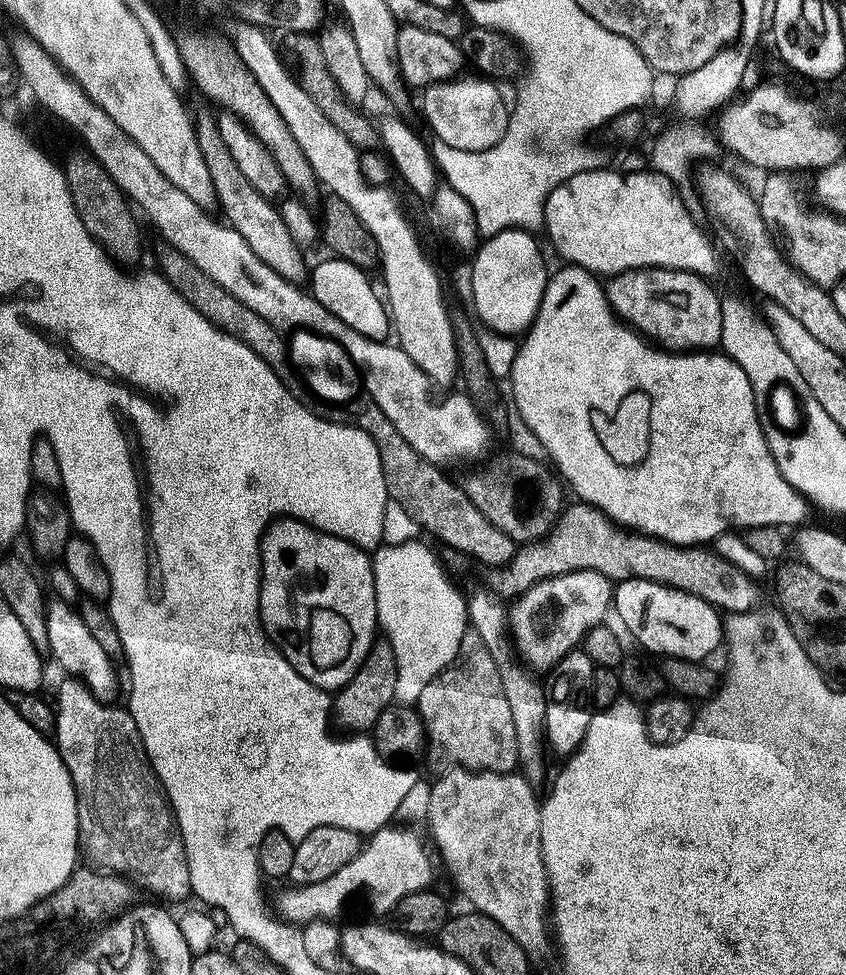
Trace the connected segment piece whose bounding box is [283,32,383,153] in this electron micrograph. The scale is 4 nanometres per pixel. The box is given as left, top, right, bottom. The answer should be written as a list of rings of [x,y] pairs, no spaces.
[[[290,32],[283,38],[285,38],[285,46],[293,52],[300,66],[300,72],[298,71],[300,85],[306,90],[306,94],[317,103],[322,114],[350,140],[350,144],[355,148],[359,148],[363,153],[379,151],[383,147],[383,140],[377,125],[374,122],[372,124],[371,120],[361,113],[361,109],[349,103],[345,98],[336,80],[330,74],[330,70],[328,70],[319,37],[313,33],[295,34]]]

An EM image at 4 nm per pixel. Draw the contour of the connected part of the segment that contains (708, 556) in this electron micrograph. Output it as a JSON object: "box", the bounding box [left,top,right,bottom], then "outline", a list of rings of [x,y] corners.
{"box":[490,502,761,614],"outline":[[[572,502],[567,505],[556,529],[549,536],[523,545],[506,567],[491,573],[490,588],[501,598],[517,598],[548,579],[562,578],[576,571],[597,571],[617,585],[628,580],[665,584],[667,588],[706,601],[724,614],[757,611],[761,607],[759,586],[738,565],[731,564],[726,557],[712,550],[708,546],[679,548],[667,544],[664,540],[656,540],[615,524],[594,506]]]}

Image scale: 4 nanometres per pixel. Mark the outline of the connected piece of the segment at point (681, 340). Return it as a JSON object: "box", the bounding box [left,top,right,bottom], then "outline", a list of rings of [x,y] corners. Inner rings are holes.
{"box":[607,268,724,354],"outline":[[[643,268],[607,281],[608,301],[616,315],[645,340],[681,354],[707,352],[722,345],[724,300],[703,276],[665,268]]]}

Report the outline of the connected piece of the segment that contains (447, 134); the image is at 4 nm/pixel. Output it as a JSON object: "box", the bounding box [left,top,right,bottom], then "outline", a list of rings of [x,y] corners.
{"box":[422,79,511,153],"outline":[[[477,79],[466,81],[464,89],[458,82],[436,84],[436,92],[429,88],[427,90],[432,96],[424,94],[422,98],[424,114],[435,133],[434,136],[463,152],[480,153],[500,145],[511,120],[509,105],[500,108],[500,103],[505,100],[501,89],[498,87],[492,92],[496,84],[488,88],[488,80]]]}

